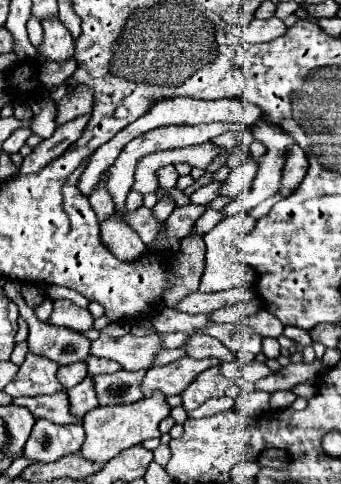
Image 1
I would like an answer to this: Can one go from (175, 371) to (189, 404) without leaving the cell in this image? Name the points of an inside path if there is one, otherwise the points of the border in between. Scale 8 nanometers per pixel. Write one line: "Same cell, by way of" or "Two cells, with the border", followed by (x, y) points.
Two cells, with the border (181, 395), (181, 393), (202, 372), (204, 372), (204, 370), (208, 370), (208, 368), (212, 368), (214, 366), (218, 366), (221, 364), (221, 362)

